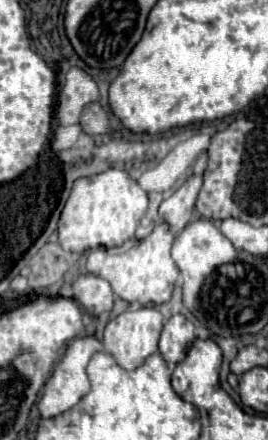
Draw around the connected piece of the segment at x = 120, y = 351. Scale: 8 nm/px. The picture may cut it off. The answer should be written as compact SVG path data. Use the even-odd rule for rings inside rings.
M141 307L135 311L125 311L107 323L105 333L103 333L103 345L105 345L105 351L113 355L115 361L123 369L137 369L145 363L149 355L157 351L161 329L163 329L163 315L155 307Z

